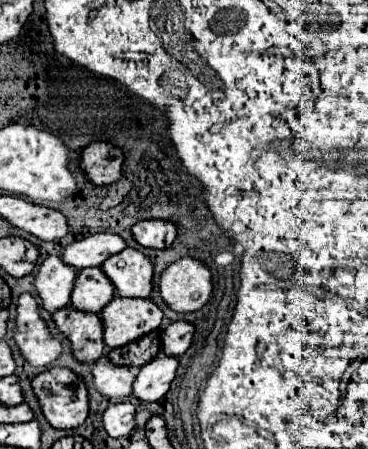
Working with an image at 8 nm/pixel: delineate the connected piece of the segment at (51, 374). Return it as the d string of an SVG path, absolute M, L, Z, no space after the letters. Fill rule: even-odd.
M49 368L37 374L31 386L41 404L43 416L53 428L73 430L85 422L89 414L87 386L77 374L67 368ZM43 384L49 384L55 390L55 396L47 396Z

